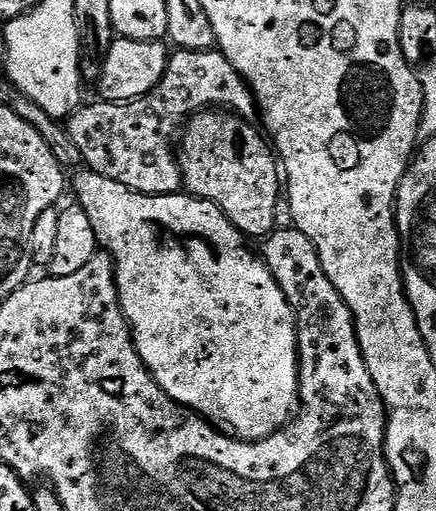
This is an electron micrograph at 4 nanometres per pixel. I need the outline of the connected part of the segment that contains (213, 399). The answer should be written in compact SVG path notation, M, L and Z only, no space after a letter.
M86 167L75 172L72 177L72 193L76 196L76 204L88 211L88 220L92 222L92 231L96 231L99 246L114 261L114 274L118 288L118 302L130 325L130 334L134 337L134 346L146 369L156 379L156 383L177 405L205 417L211 425L221 427L225 432L235 436L239 441L263 441L280 429L286 428L298 405L298 324L294 321L294 312L276 279L272 279L272 271L268 271L265 261L257 252L249 249L248 238L234 226L210 201L199 197L191 197L179 191L155 197L148 193L137 193L116 179L108 179L104 175Z

